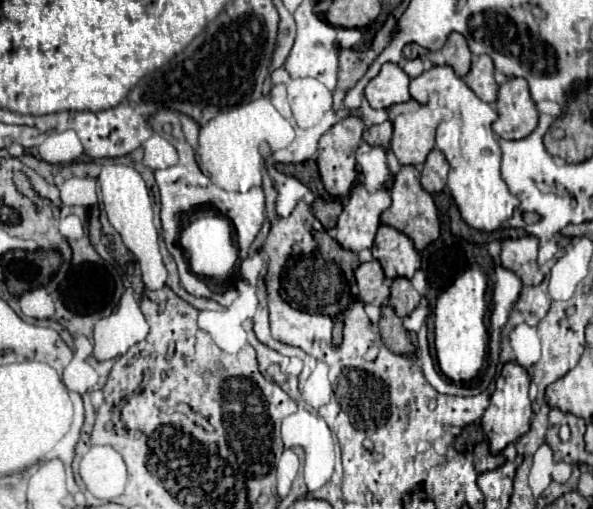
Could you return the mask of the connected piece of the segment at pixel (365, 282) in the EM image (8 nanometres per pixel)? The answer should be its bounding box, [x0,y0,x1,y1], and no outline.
[356,260,390,306]

